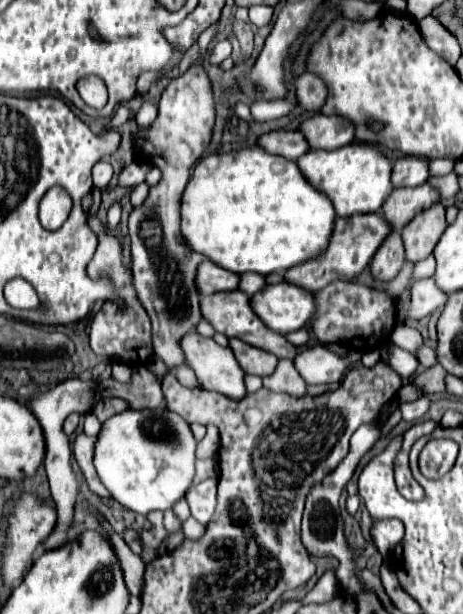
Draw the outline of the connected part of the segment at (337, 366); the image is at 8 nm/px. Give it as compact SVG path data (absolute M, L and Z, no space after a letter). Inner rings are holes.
M319 344L299 352L293 364L307 384L331 384L341 382L345 370L357 360L361 360L359 350L353 350L347 358L339 358L337 354L329 352L325 346Z

